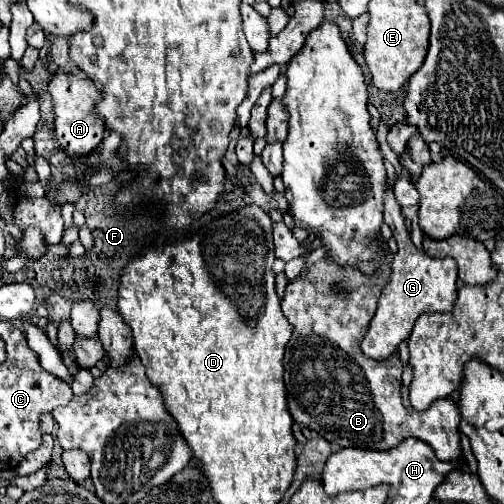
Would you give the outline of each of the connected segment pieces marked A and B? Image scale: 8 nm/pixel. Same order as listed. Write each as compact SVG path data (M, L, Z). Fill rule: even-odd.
M58 73L50 77L48 93L52 97L54 107L54 133L60 147L68 155L86 155L96 149L104 137L104 119L94 113L96 103L100 101L100 89L86 77L76 77L70 73Z
M328 259L316 261L312 267L302 271L294 281L288 283L282 297L282 311L286 319L292 323L294 331L286 345L284 357L284 383L288 397L288 411L298 425L316 431L330 443L338 443L340 447L360 447L360 449L390 449L398 445L406 437L416 437L432 445L436 457L440 461L452 461L462 457L458 423L460 413L456 403L450 397L434 401L424 413L408 411L402 399L402 361L398 353L384 361L372 361L364 357L360 343L368 331L368 325L374 317L376 303L384 281L388 281L390 263L384 263L378 275L364 277L356 267L334 267ZM332 285L344 285L344 293L332 293Z

